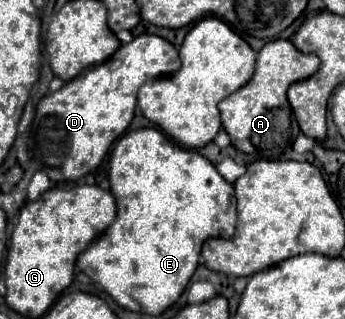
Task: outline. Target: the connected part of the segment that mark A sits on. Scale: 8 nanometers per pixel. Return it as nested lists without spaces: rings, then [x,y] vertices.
[[[287,39],[267,43],[257,53],[257,69],[251,81],[219,103],[221,121],[231,137],[231,143],[243,153],[255,155],[257,159],[269,159],[269,161],[293,159],[295,153],[291,145],[301,135],[301,131],[293,117],[293,109],[287,103],[287,89],[289,85],[317,73],[319,65],[321,65],[319,57],[315,57],[313,53],[311,55],[301,53]]]

